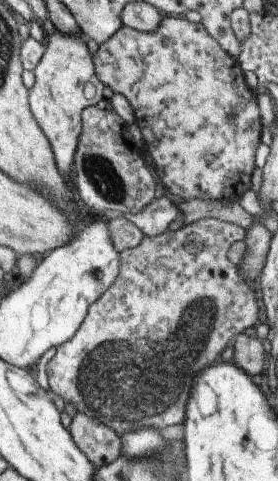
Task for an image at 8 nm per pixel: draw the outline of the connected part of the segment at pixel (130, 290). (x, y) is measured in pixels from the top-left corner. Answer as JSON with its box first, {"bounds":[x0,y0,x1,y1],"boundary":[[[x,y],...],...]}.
{"bounds":[46,218,259,436],"boundary":[[[203,218],[177,231],[167,230],[163,235],[145,236],[135,249],[120,251],[121,267],[119,267],[117,279],[95,303],[89,306],[87,315],[75,335],[68,342],[57,347],[57,352],[46,365],[51,391],[62,398],[65,404],[71,403],[79,413],[83,412],[85,415],[90,415],[99,419],[101,423],[105,423],[118,436],[135,431],[135,429],[151,428],[160,431],[169,425],[179,425],[185,415],[185,399],[191,389],[191,377],[195,377],[203,367],[209,367],[217,362],[223,350],[233,342],[236,336],[242,334],[247,327],[253,327],[257,323],[259,315],[257,314],[257,299],[255,299],[253,284],[249,283],[249,279],[239,271],[239,267],[233,265],[228,258],[228,249],[236,241],[243,240],[245,235],[245,229],[236,224],[223,223],[215,218]]]}

